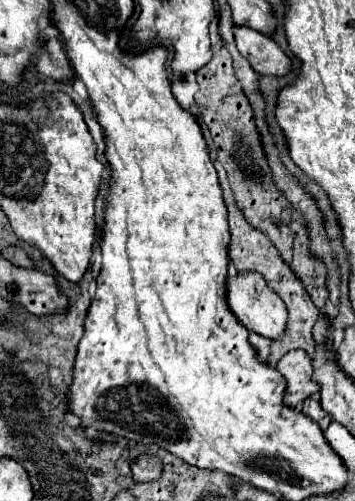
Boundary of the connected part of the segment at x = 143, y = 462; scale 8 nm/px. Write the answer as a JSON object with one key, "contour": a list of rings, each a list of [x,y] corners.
{"contour":[[[139,456],[133,460],[133,476],[141,482],[149,482],[149,480],[155,480],[161,476],[161,460],[155,458],[155,456]]]}

